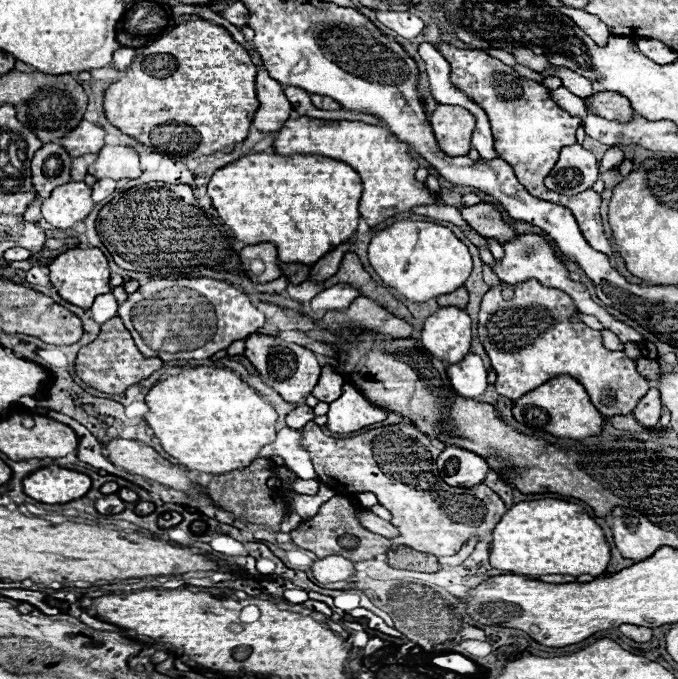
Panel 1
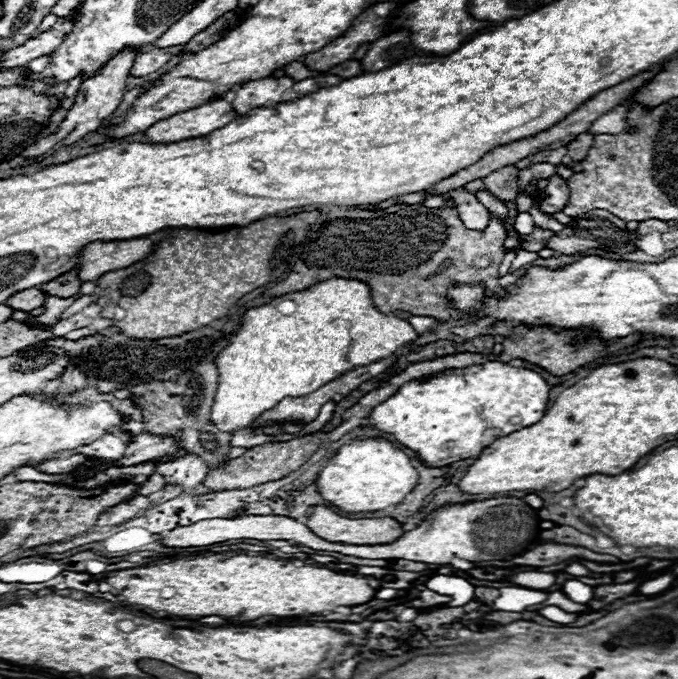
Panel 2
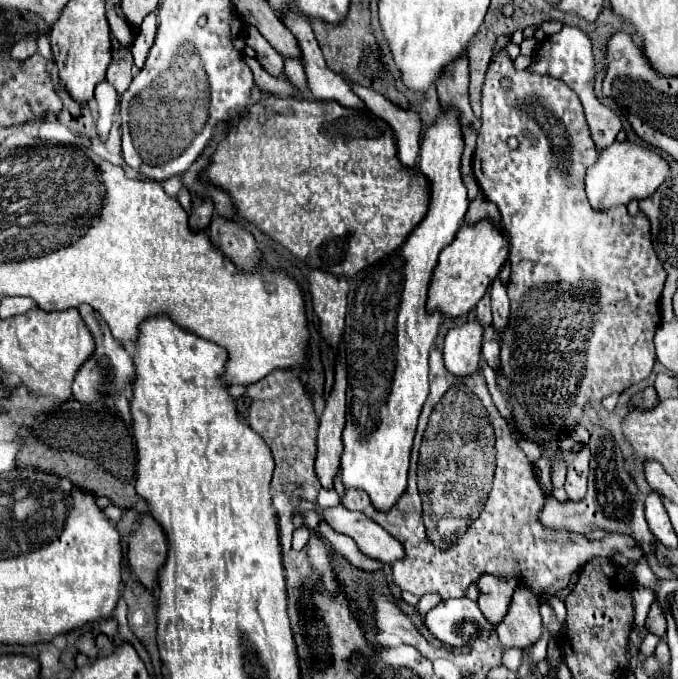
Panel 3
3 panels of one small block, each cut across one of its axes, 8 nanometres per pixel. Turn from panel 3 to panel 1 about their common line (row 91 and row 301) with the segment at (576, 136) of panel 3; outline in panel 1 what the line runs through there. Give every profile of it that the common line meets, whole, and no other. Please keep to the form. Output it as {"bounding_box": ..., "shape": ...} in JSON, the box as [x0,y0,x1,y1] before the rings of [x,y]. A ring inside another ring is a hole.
{"bounding_box":[478,280,650,416],"shape":[[[534,280],[514,286],[512,300],[502,300],[500,292],[502,286],[494,286],[484,294],[480,308],[480,322],[478,322],[478,338],[496,372],[494,388],[500,396],[516,400],[554,376],[572,376],[586,388],[592,404],[600,410],[602,416],[616,416],[616,414],[624,416],[636,408],[640,398],[648,392],[650,384],[636,372],[636,364],[628,360],[624,352],[610,352],[602,346],[602,336],[598,330],[588,328],[584,322],[570,320],[576,308],[572,306],[572,298],[568,298],[568,294],[540,286]]]}

